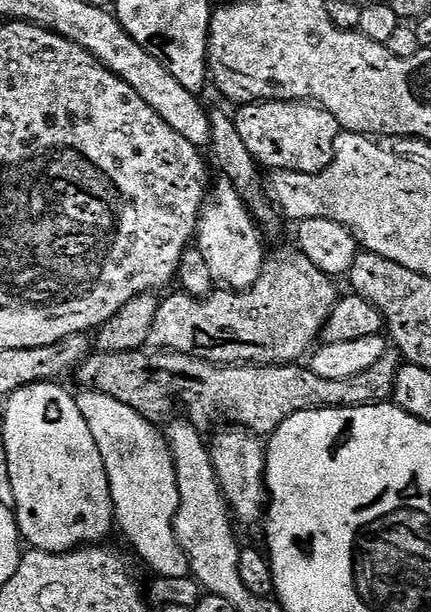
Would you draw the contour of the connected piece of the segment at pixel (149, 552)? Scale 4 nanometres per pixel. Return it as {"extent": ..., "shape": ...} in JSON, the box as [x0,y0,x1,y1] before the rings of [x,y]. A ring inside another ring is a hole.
{"extent":[76,390,189,579],"shape":[[[81,390],[76,395],[76,404],[82,417],[86,417],[86,425],[90,425],[90,433],[94,433],[98,453],[102,453],[118,531],[144,558],[153,576],[162,579],[189,578],[188,558],[182,545],[178,545],[172,524],[176,510],[180,508],[176,463],[172,460],[161,428],[134,413],[130,405],[122,405],[122,401],[114,401],[114,397],[106,397],[106,393]]]}

